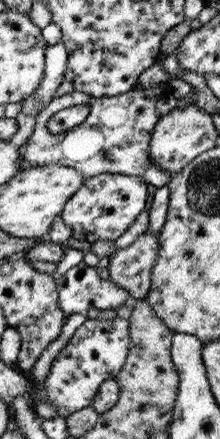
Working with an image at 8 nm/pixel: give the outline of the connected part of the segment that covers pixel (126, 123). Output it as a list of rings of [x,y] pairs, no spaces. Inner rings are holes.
[[[168,87],[133,89],[113,97],[90,98],[80,91],[70,91],[68,95],[56,96],[36,114],[30,137],[20,151],[22,170],[42,164],[60,164],[75,169],[83,178],[102,173],[133,175],[144,181],[143,171],[148,162],[148,147],[151,133],[158,119],[177,107],[194,103],[194,98],[176,99]],[[87,103],[89,112],[82,123],[52,135],[46,129],[46,121],[53,113]]]

